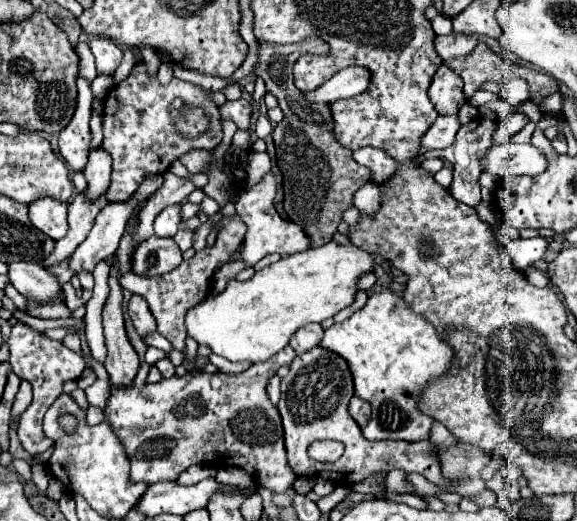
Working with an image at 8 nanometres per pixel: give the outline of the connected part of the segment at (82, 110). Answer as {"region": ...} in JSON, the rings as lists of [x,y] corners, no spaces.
{"region":[[[78,74],[78,106],[72,122],[60,132],[58,148],[64,162],[74,170],[82,172],[90,152],[90,114],[92,114],[92,88],[86,78]]]}

